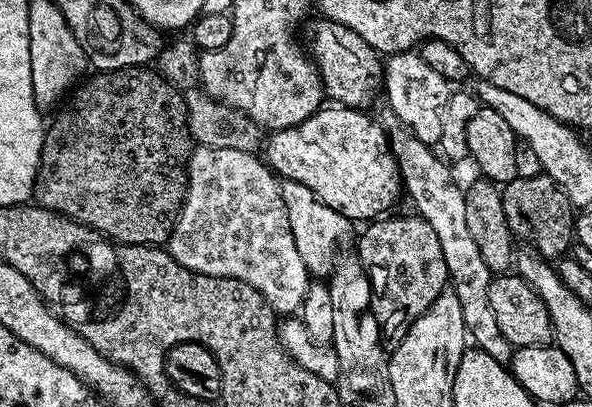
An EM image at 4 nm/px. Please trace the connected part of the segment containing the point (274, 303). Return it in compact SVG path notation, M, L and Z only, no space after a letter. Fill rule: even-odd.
M193 147L186 165L184 205L176 217L176 227L168 238L166 251L192 272L225 276L227 280L248 284L260 293L263 303L277 313L299 313L306 298L310 273L298 255L298 246L294 246L294 234L290 230L280 186L281 181L259 155L242 150Z

